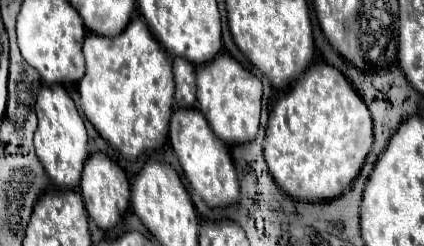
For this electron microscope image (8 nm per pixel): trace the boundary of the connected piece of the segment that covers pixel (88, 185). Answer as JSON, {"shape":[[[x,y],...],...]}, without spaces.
{"shape":[[[93,154],[87,158],[87,162],[83,166],[79,188],[81,188],[81,196],[83,196],[83,202],[85,202],[85,208],[91,216],[91,220],[101,230],[111,230],[123,220],[123,216],[129,208],[129,180],[127,180],[125,172],[105,154]]]}

